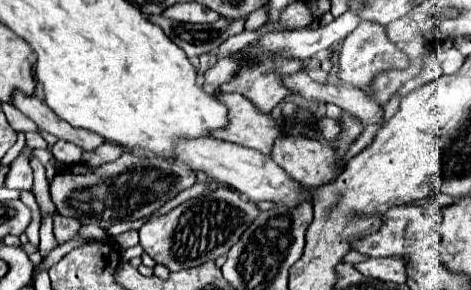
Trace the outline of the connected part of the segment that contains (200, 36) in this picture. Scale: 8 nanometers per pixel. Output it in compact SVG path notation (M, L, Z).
M154 16L152 22L158 24L168 34L168 38L186 52L188 58L192 58L204 52L212 52L226 38L240 34L244 30L246 20L236 18L234 22L216 20L212 24L184 24L184 22L166 20L164 16Z

